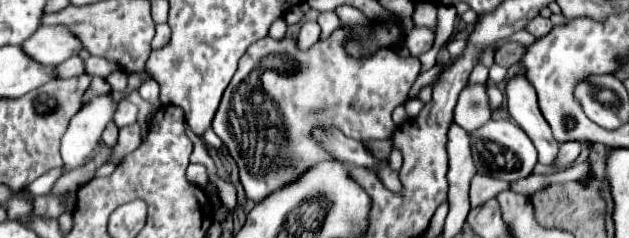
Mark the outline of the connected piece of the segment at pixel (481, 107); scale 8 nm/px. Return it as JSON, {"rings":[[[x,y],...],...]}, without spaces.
{"rings":[[[469,84],[461,90],[457,108],[455,108],[455,118],[453,122],[459,124],[463,130],[473,132],[485,122],[489,122],[493,116],[493,110],[489,106],[489,96],[487,96],[487,84]]]}

